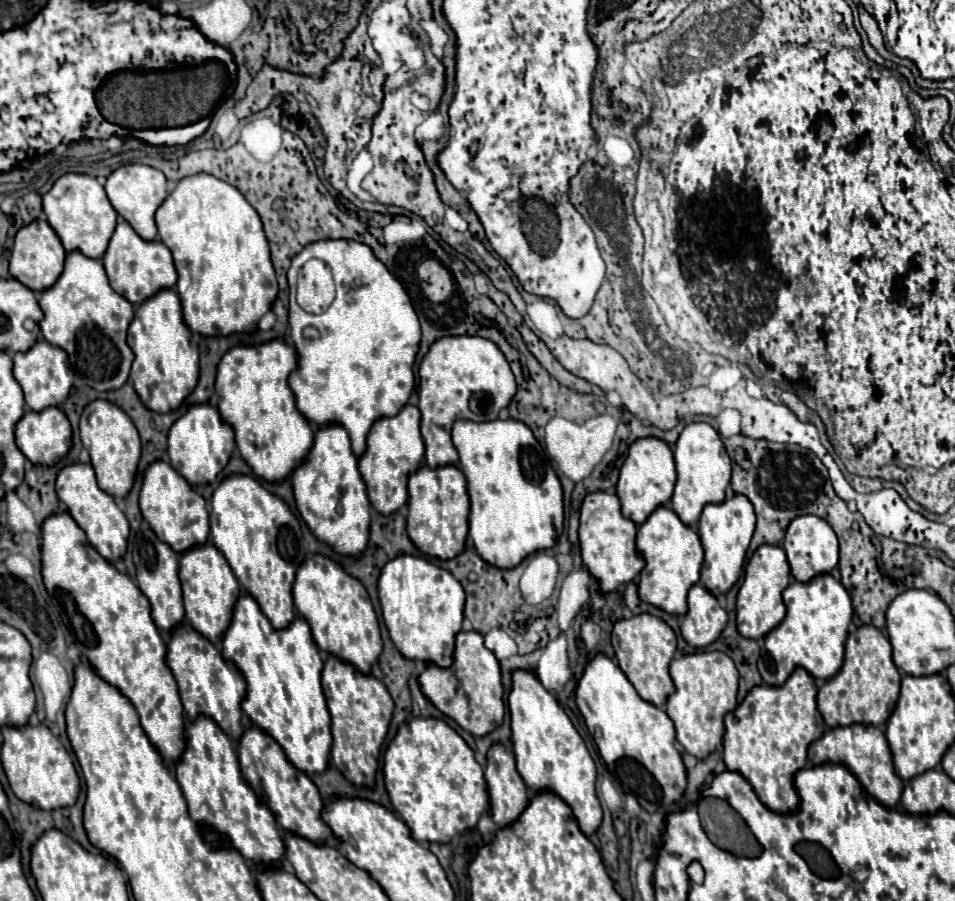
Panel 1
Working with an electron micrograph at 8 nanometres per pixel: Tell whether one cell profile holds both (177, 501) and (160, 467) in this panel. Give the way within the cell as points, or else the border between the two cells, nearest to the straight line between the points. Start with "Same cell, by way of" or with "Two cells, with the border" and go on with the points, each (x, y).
Same cell, by way of (170, 474)

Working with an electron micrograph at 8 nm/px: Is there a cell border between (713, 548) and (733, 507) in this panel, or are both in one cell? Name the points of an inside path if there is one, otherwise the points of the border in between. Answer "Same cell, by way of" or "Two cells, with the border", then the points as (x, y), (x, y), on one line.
Same cell, by way of (721, 519)

